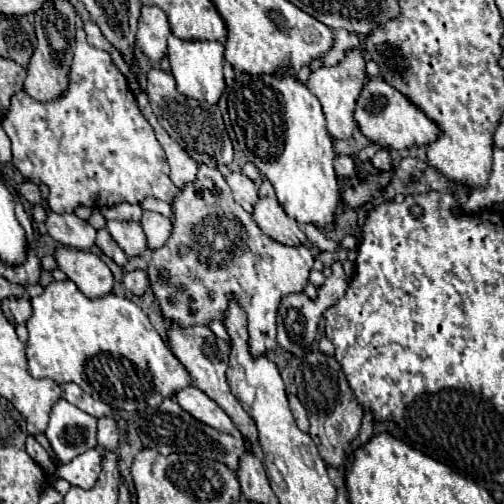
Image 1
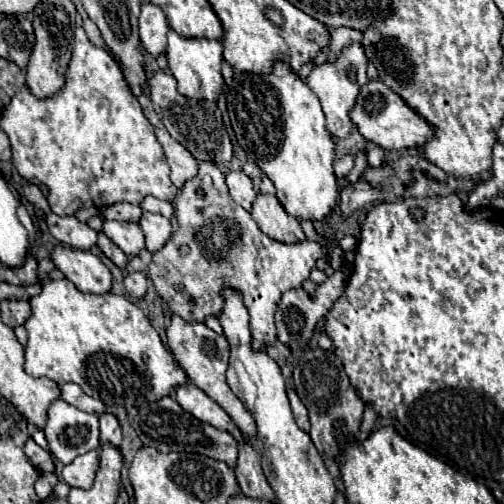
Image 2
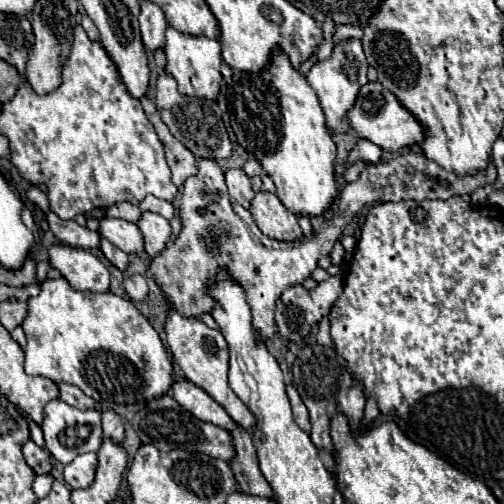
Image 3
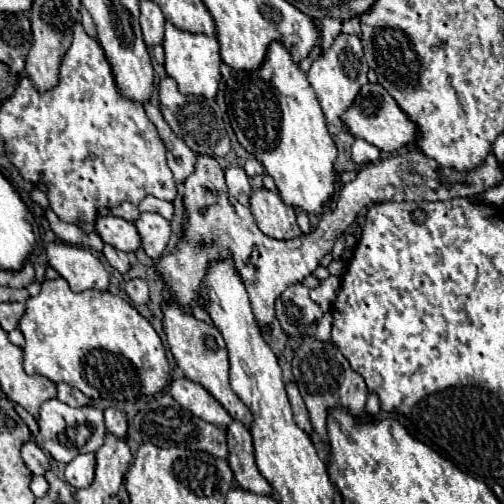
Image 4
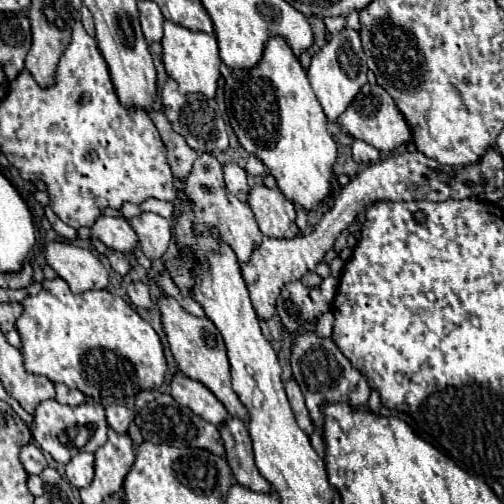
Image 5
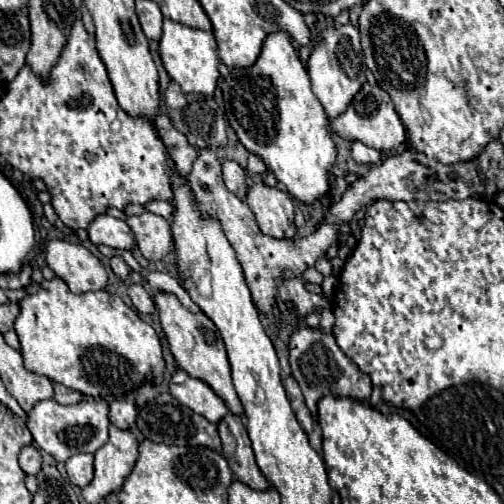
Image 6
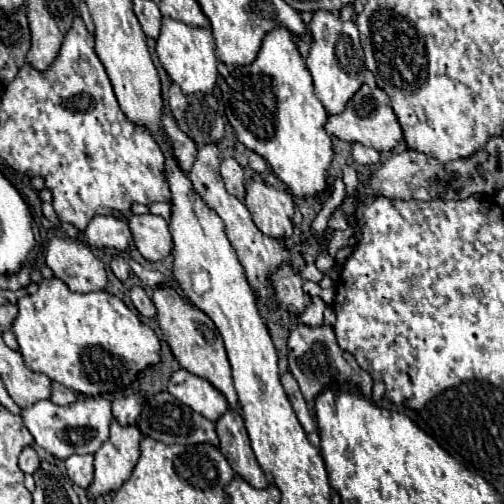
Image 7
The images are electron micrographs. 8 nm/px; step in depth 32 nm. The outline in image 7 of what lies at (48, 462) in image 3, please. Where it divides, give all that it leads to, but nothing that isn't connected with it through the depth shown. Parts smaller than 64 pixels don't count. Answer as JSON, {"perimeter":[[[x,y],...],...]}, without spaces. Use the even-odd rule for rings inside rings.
{"perimeter":[[[28,446],[28,448],[24,448],[24,450],[20,452],[18,464],[20,464],[20,470],[22,470],[24,474],[34,474],[34,472],[38,470],[38,466],[40,466],[40,456],[36,454],[36,450],[34,450],[32,446]]]}

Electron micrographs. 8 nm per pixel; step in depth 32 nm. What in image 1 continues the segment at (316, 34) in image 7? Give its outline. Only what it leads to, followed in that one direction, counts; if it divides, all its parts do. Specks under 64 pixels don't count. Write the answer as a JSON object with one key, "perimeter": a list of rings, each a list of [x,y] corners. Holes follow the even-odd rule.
{"perimeter":[[[352,48],[338,66],[314,70],[308,78],[306,86],[320,100],[324,116],[326,116],[326,128],[328,128],[328,134],[332,138],[340,138],[340,140],[350,140],[352,138],[352,132],[356,128],[354,108],[356,108],[356,100],[358,100],[358,96],[362,92],[362,86],[364,86],[364,74],[366,74],[364,66],[366,66],[366,60],[364,60],[362,50]]]}

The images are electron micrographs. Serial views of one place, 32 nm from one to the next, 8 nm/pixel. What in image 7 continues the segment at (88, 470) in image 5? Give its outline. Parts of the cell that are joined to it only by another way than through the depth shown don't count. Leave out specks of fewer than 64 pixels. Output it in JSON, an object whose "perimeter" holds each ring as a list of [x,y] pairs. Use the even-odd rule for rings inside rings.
{"perimeter":[[[74,454],[70,458],[66,458],[66,472],[68,472],[68,478],[80,486],[80,488],[88,488],[92,484],[92,478],[94,478],[94,456],[92,454]]]}

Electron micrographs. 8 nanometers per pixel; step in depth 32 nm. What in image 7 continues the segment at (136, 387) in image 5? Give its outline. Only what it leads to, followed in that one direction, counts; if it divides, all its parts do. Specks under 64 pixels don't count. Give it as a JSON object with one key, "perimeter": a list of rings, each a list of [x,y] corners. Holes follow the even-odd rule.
{"perimeter":[[[60,278],[42,280],[36,294],[18,300],[18,310],[20,314],[12,324],[12,332],[18,338],[26,366],[32,372],[46,374],[50,380],[60,382],[80,394],[104,396],[126,390],[138,380],[140,372],[160,364],[160,340],[154,330],[140,322],[140,318],[118,296],[104,290],[76,294]]]}

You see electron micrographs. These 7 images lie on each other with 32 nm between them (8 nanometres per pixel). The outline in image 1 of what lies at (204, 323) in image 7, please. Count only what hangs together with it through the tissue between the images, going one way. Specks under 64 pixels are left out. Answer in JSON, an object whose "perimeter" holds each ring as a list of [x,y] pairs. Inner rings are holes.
{"perimeter":[[[176,324],[170,326],[168,332],[168,342],[170,348],[174,352],[174,356],[184,364],[184,368],[192,374],[194,378],[194,386],[198,386],[204,394],[208,394],[236,424],[236,428],[240,430],[240,434],[244,436],[244,440],[248,442],[258,442],[258,430],[254,426],[254,420],[248,416],[248,412],[240,406],[240,402],[234,398],[234,394],[228,388],[226,382],[226,370],[228,370],[228,358],[230,358],[230,346],[216,338],[214,332],[206,326],[190,326],[190,328],[180,328]]]}

